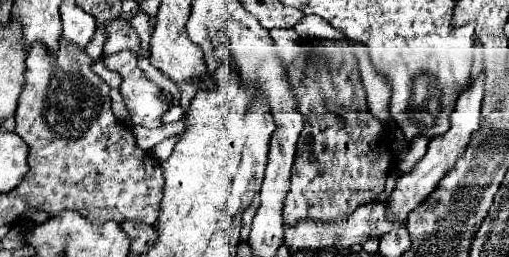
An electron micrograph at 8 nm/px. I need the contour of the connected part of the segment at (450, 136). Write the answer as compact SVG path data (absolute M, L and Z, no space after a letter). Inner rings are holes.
M483 68L479 70L479 76L477 80L472 81L471 88L467 88L459 100L457 100L457 106L451 114L451 128L439 136L439 138L433 138L429 142L429 150L427 154L413 166L413 170L409 174L403 174L397 184L395 184L395 190L389 194L387 198L387 214L389 218L393 218L393 222L397 224L405 224L407 222L407 216L409 212L413 212L419 204L425 202L425 198L437 188L439 180L455 166L455 162L463 156L465 152L465 146L471 138L471 132L475 132L479 126L481 126L481 100L483 100L483 88L485 82L485 72Z

